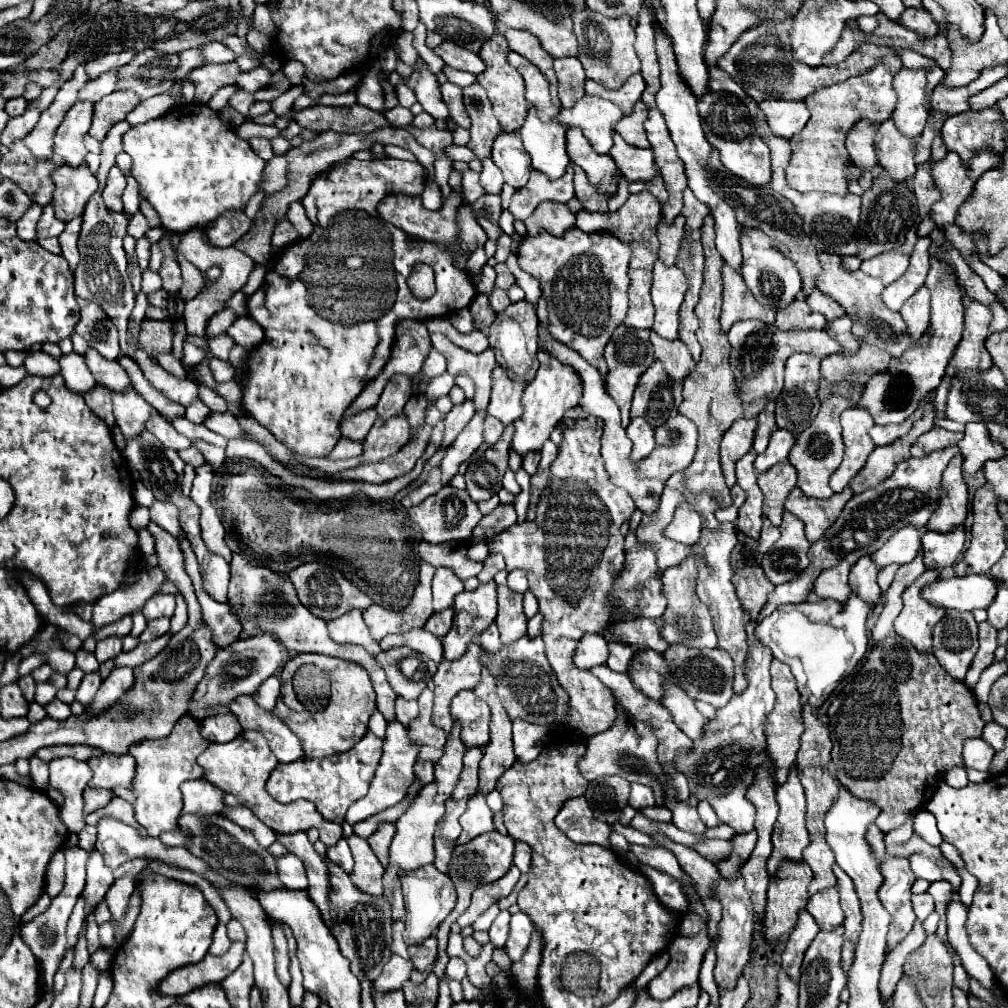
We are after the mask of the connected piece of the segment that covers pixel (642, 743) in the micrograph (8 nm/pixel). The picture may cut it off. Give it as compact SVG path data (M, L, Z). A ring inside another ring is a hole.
M616 700L616 720L614 726L608 728L602 734L596 734L588 738L588 750L586 756L578 762L578 768L586 780L596 780L604 774L618 774L624 776L628 782L638 782L644 786L662 786L664 798L668 792L674 792L674 786L670 782L670 776L664 772L662 764L658 762L658 738L654 734L654 728L648 722L636 720L618 700Z

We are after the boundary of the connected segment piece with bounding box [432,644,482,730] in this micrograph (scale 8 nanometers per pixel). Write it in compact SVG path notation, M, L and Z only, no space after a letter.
M470 644L468 652L454 662L442 660L438 664L438 670L434 674L434 714L432 714L432 722L446 730L452 728L454 720L450 718L450 702L452 698L464 690L464 688L476 688L480 682L480 646L478 644Z

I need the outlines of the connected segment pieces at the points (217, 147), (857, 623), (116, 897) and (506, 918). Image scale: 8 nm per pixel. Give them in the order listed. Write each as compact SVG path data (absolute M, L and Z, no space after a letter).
M202 102L178 104L178 106L174 106L172 110L168 110L164 116L160 116L160 118L156 118L156 120L150 120L150 122L146 122L146 124L140 124L140 126L130 128L130 130L124 134L124 152L128 152L128 154L132 156L132 176L134 176L136 182L138 182L140 196L142 196L144 200L148 200L148 202L154 206L154 210L158 212L158 216L160 216L160 220L162 220L162 226L164 226L166 230L170 230L170 232L186 232L186 230L192 230L192 228L206 228L206 226L210 226L210 224L212 224L220 214L224 214L224 212L230 212L230 210L242 212L242 210L246 208L248 200L250 200L256 192L260 192L260 186L258 186L258 184L264 180L264 168L266 168L266 160L262 160L262 158L250 148L250 144L248 144L246 140L242 140L242 138L234 132L234 128L232 128L230 124L226 124L226 122L220 118L220 114L218 114L216 110L208 108L208 106L202 104Z
M852 594L846 602L816 600L784 604L756 626L756 636L772 650L776 660L790 666L802 700L818 708L842 682L842 678L846 678L864 658L868 648L866 618L870 610L872 606L856 594Z
M122 876L118 878L112 888L108 890L108 896L106 896L106 902L110 906L110 912L112 912L112 918L114 920L122 920L124 914L126 914L126 908L128 908L128 902L130 902L130 896L134 892L134 886L136 886L136 878L134 876Z
M502 910L498 914L498 918L492 922L488 934L490 934L490 942L496 944L496 946L502 946L508 938L508 922L510 922L510 912L508 910Z

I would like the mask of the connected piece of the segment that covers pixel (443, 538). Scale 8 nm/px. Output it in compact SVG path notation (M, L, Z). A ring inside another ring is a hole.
M444 486L434 496L428 496L422 504L412 506L408 510L410 518L420 526L422 538L430 544L442 544L442 542L464 542L472 536L474 526L482 520L482 512L478 510L476 502L470 500L466 490L456 490L452 486Z

